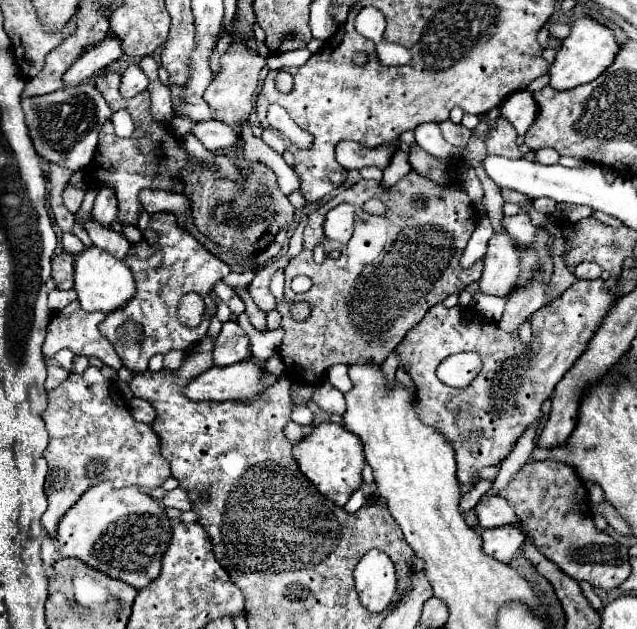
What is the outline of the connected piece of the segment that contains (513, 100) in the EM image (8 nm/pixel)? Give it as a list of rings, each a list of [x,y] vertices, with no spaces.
[[[517,91],[509,95],[501,105],[501,115],[517,129],[519,135],[525,135],[537,115],[537,105],[531,91]]]

